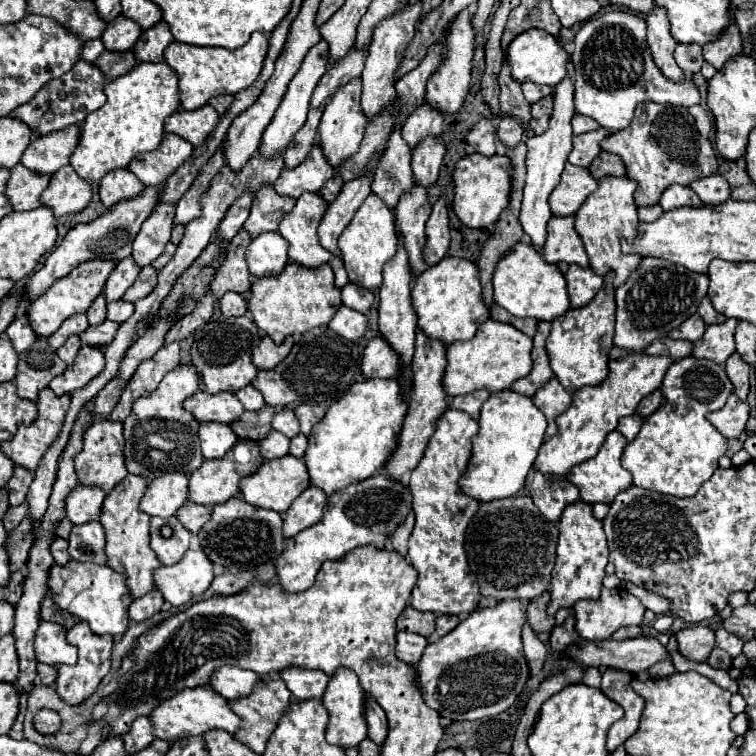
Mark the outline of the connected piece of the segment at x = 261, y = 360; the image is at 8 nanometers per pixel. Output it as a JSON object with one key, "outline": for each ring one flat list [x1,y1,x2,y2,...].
{"outline":[[261,337,259,345,253,349,251,359,257,369,271,369,289,355,291,347,293,347,293,337,287,337,281,345,275,345,269,337]]}

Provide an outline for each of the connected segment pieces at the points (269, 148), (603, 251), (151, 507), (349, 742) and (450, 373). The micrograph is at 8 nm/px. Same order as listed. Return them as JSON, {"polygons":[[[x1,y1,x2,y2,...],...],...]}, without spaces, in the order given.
{"polygons":[[[319,41,319,43,313,45,313,47,309,49,309,53,305,55,305,59,303,59,303,63,301,63,301,69,299,69,297,75,291,79,289,89,287,89,287,93,285,93,285,97,283,97,279,109,275,111,271,123,267,125,267,129,265,129,265,133,263,133,261,147,259,147,261,155,271,157,271,155,283,153,283,151,287,149,287,145,291,143,293,135,299,131,299,127,301,127,301,125,305,123,305,119,307,119,309,99,311,99,311,95,313,95,313,89,315,89,317,81,319,81,319,79,323,77,323,73,327,71,327,67,329,67,329,63,327,63,327,43]],[[607,175,603,179,599,179,597,189,585,199,585,203,581,205,581,209,575,213,575,231,579,233,585,251,589,255,589,263,591,269,597,275,605,275,607,271,613,271,613,285,619,287,641,263,639,255,623,255,621,253,621,237,625,237,627,241,637,237,637,205,633,201,633,193,637,189,637,183,629,177,613,177]],[[167,473,153,479,141,497,139,509,147,515,171,517,187,501,187,477,183,473]],[[341,667,335,671,335,675,329,679,327,691,323,695,323,705,329,711,329,725,327,725,327,741,339,747,355,747,367,737,367,723,363,717,363,703,365,703,365,691,359,685,359,679,353,671,347,671]],[[487,319,479,325,477,333,469,341,451,343,447,347,447,367,443,375,443,389,447,395,467,395,477,389,487,389,491,393,507,389,517,379,525,377,531,371,531,347,533,341,519,329]]]}

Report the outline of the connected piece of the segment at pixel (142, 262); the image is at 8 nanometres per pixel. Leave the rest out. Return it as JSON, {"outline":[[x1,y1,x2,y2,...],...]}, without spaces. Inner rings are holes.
{"outline":[[157,203,155,211,143,223,139,235,133,241,133,259,139,267,151,265,165,249,173,229,175,203]]}

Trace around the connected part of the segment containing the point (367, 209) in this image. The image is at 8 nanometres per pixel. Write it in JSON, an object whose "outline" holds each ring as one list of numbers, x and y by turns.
{"outline":[[369,195,365,203,355,211,355,217,345,227,345,231,339,237,339,249,343,251,345,259,345,271,349,275,351,283,357,283,367,289,377,289,383,281,383,265,395,255,397,251,397,237,395,237,395,221,393,211,377,197]]}

